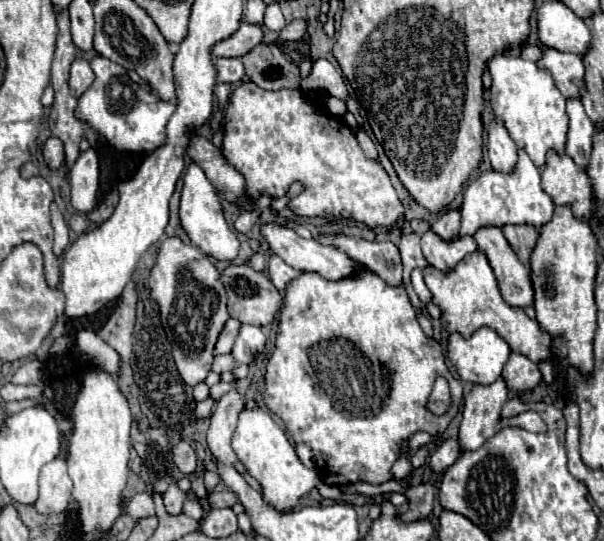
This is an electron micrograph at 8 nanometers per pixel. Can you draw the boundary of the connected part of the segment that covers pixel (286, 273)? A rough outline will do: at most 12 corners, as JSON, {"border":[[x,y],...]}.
{"border":[[270,256],[268,274],[280,292],[300,276],[282,258]]}

